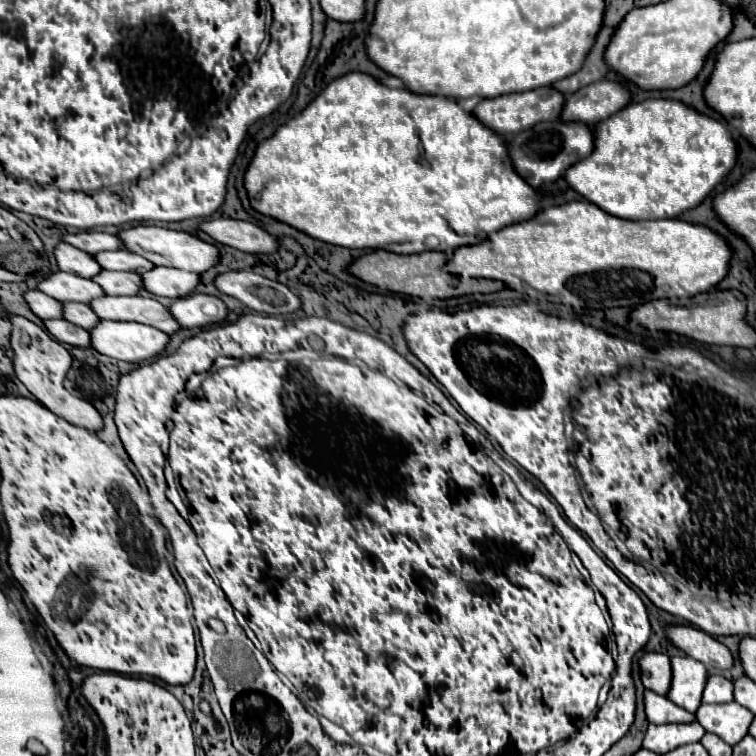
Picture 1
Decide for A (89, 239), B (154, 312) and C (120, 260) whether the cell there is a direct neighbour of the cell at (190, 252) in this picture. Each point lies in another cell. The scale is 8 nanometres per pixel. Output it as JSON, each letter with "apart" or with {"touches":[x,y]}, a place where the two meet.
{"A":{"touches":[120,240]},"B":"apart","C":{"touches":[140,256]}}

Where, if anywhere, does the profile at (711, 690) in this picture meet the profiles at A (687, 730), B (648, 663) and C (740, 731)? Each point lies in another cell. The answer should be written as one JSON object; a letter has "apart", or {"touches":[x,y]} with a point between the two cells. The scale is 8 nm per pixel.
{"A":"apart","B":"apart","C":{"touches":[717,703]}}

